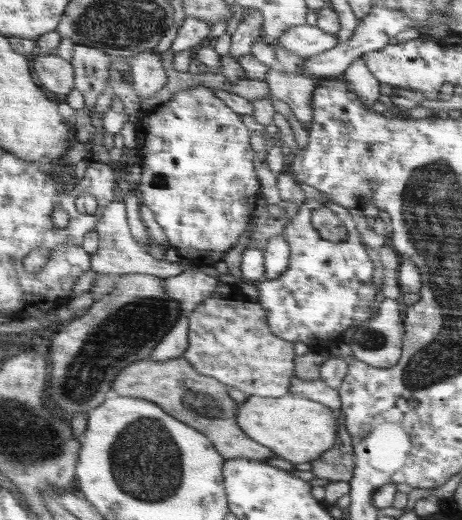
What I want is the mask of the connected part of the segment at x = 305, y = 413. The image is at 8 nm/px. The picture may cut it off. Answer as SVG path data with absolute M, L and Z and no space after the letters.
M288 392L279 398L249 396L243 404L238 404L238 424L252 440L258 441L262 446L273 450L275 456L289 460L296 465L319 458L321 454L336 444L339 416L337 416L335 409L328 405Z

